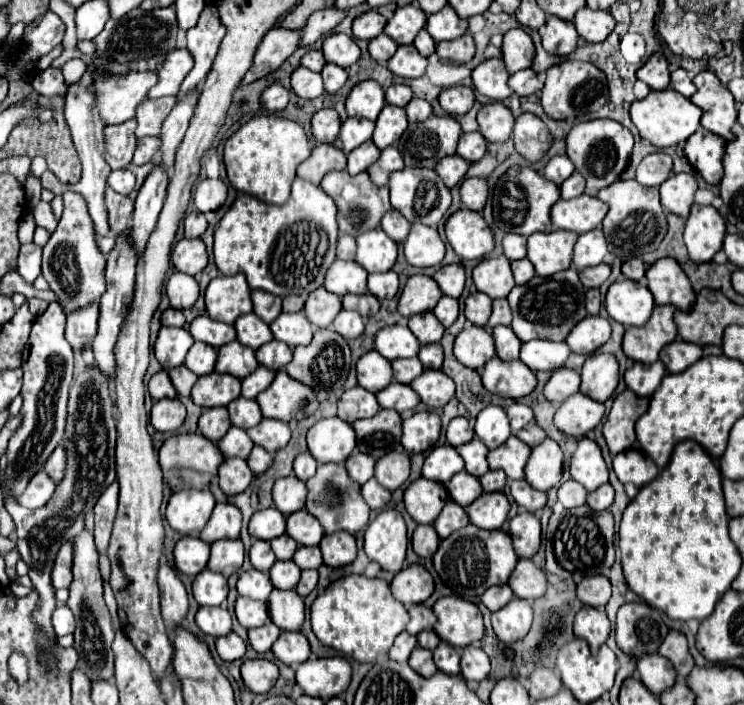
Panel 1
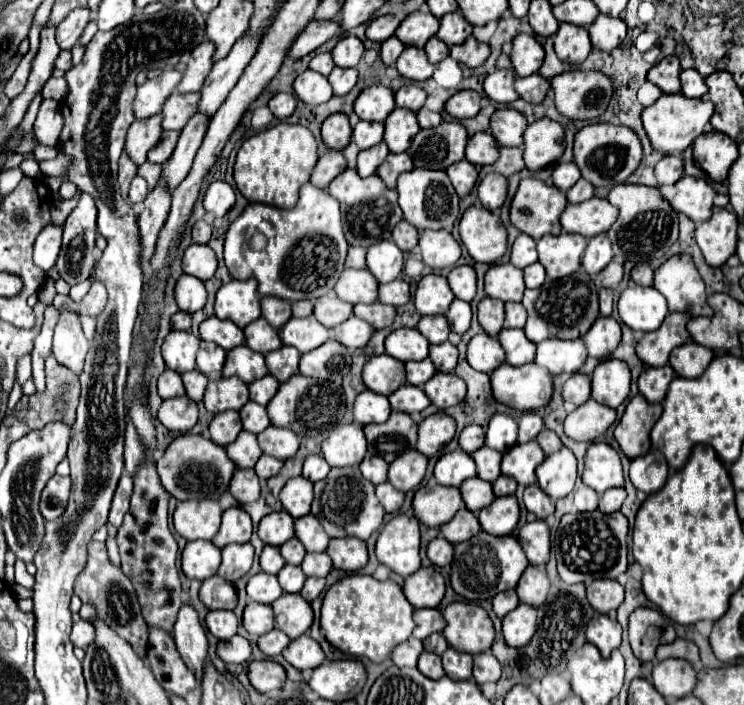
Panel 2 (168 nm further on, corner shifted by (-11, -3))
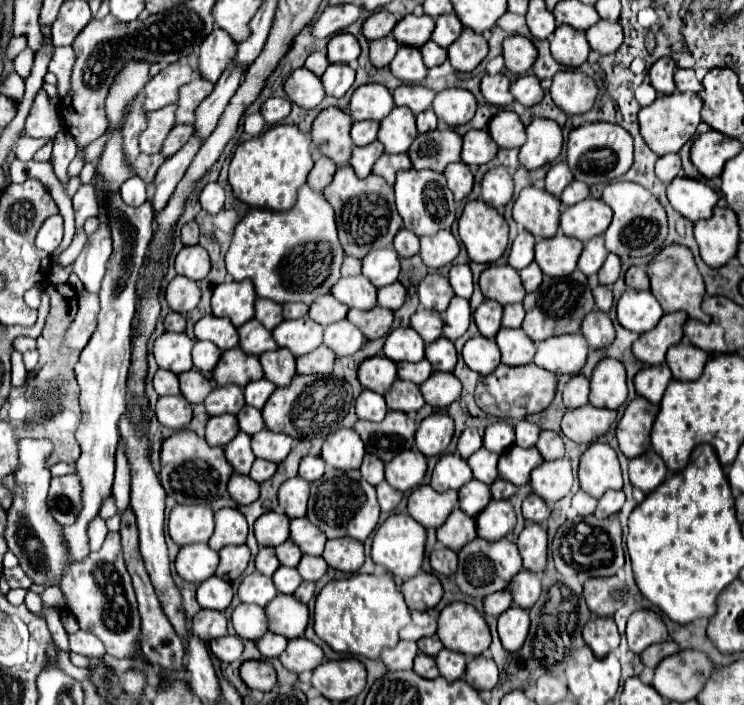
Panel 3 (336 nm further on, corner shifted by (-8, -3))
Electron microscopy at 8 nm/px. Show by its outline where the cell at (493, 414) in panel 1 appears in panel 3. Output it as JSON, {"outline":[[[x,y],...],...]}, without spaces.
{"outline":[[[498,420],[486,428],[484,448],[488,448],[490,452],[502,454],[512,444],[514,444],[514,426],[508,424],[506,420]]]}

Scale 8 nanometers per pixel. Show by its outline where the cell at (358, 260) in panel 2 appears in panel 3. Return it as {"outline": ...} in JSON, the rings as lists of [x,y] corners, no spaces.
{"outline":[[[344,256],[344,264],[342,264],[342,276],[356,276],[360,274],[360,260],[354,256]]]}

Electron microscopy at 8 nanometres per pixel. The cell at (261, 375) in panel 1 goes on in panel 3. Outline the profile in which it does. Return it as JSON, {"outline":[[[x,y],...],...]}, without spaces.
{"outline":[[[262,378],[262,380],[256,380],[256,382],[250,382],[244,392],[246,392],[246,404],[254,406],[254,408],[262,408],[266,404],[266,400],[272,396],[272,392],[276,390],[276,386]]]}

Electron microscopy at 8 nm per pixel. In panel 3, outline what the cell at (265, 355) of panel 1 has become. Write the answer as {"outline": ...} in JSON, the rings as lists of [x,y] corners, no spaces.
{"outline":[[[278,348],[274,352],[264,352],[260,356],[264,378],[274,382],[276,386],[288,386],[292,376],[296,374],[296,358],[288,348]]]}

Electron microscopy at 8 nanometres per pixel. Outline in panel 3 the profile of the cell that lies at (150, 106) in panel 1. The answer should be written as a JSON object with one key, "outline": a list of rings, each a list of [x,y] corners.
{"outline":[[[194,76],[194,82],[186,84],[178,92],[178,102],[176,102],[176,124],[192,124],[194,120],[194,110],[198,104],[212,92],[212,84],[202,80],[200,76]]]}

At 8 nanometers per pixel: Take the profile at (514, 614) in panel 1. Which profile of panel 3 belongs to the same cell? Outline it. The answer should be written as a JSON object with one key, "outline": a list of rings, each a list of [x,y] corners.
{"outline":[[[510,606],[498,618],[498,636],[508,652],[516,652],[522,648],[528,636],[528,628],[530,628],[530,618],[528,618],[528,610],[524,608]]]}

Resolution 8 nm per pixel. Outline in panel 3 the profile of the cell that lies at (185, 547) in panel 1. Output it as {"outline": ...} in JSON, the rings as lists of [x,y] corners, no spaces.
{"outline":[[[190,544],[182,546],[176,556],[176,572],[182,580],[200,584],[216,572],[218,566],[218,552],[212,550],[208,544]]]}

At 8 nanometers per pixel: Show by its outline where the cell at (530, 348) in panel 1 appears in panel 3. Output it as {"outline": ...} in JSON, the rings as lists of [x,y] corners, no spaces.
{"outline":[[[580,332],[568,336],[552,336],[536,344],[534,364],[554,374],[580,374],[586,364],[588,344]]]}

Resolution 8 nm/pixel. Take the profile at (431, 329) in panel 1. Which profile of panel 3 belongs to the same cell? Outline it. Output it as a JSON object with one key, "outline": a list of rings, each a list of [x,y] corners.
{"outline":[[[420,308],[420,310],[412,316],[410,326],[422,336],[422,340],[424,340],[426,344],[430,344],[430,342],[434,342],[436,338],[442,336],[442,326],[444,326],[444,322],[442,322],[442,318],[440,318],[438,312],[430,312],[430,310],[426,310],[426,308]]]}

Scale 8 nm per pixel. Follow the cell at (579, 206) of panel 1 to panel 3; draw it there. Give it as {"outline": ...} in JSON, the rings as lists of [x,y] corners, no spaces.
{"outline":[[[586,198],[574,206],[568,206],[562,210],[560,216],[562,232],[582,242],[588,242],[590,238],[604,234],[610,222],[612,222],[612,208],[608,208],[604,200],[596,198]]]}

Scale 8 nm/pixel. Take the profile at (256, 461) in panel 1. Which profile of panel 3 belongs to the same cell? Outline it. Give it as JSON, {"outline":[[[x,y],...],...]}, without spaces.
{"outline":[[[256,458],[254,464],[252,464],[252,470],[250,470],[250,478],[256,480],[256,482],[264,482],[264,480],[272,478],[274,472],[276,472],[276,464],[274,464],[274,462]]]}

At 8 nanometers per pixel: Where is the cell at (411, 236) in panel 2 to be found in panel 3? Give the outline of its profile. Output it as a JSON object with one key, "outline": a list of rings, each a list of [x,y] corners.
{"outline":[[[400,228],[400,232],[394,238],[394,248],[400,258],[410,258],[418,252],[418,236],[406,228]]]}

